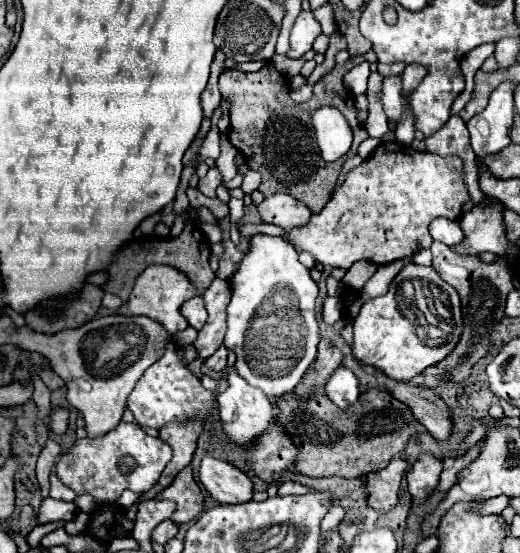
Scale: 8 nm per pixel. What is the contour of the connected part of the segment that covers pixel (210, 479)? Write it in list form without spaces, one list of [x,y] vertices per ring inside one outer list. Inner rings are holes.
[[[204,457],[200,467],[200,481],[206,491],[222,505],[252,501],[252,479],[230,463]]]

